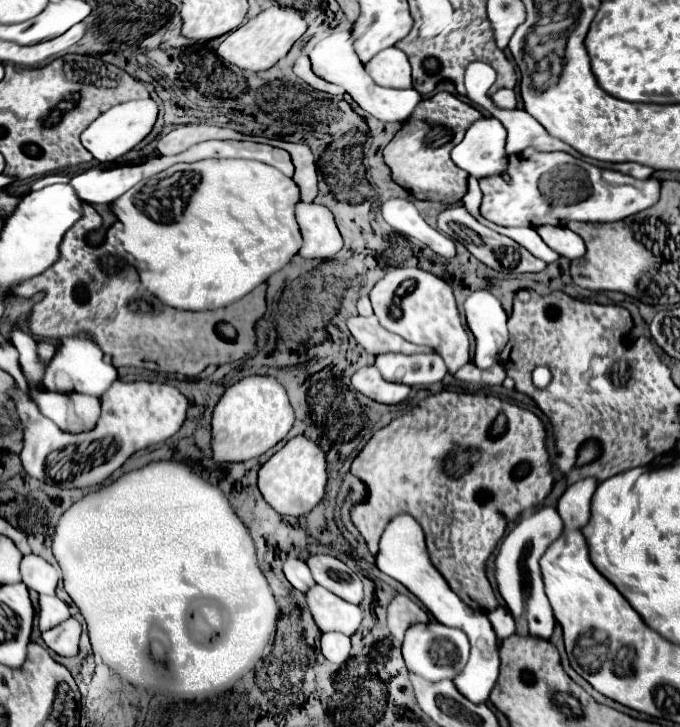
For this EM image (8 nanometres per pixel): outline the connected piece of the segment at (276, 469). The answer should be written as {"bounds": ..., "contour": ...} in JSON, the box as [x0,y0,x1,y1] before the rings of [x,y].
{"bounds":[259,435,327,517],"contour":[[[297,435],[285,443],[263,467],[259,469],[259,491],[265,501],[281,515],[301,517],[307,515],[325,495],[327,483],[327,461],[323,449],[307,439],[305,435]]]}

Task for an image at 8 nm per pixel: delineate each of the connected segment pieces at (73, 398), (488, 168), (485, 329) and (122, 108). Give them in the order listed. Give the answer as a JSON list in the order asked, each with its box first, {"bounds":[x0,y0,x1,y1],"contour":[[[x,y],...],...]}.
[{"bounds":[29,387,101,433],"contour":[[[31,387],[29,395],[37,403],[41,415],[57,423],[65,433],[91,431],[97,425],[101,403],[93,395],[55,393],[39,387]]]},{"bounds":[451,117,505,179],"contour":[[[495,117],[477,119],[465,133],[463,141],[451,151],[457,167],[465,169],[475,179],[485,175],[505,173],[505,127]]]},{"bounds":[465,289,509,369],"contour":[[[481,289],[467,297],[465,317],[477,341],[473,363],[479,369],[489,369],[493,363],[497,363],[499,353],[509,341],[507,315],[503,313],[499,299],[489,291]]]},{"bounds":[81,99,157,163],"contour":[[[153,99],[119,103],[119,105],[111,107],[109,111],[105,111],[99,119],[95,119],[87,127],[87,131],[81,135],[81,143],[85,145],[87,151],[91,151],[91,155],[97,161],[111,163],[117,157],[121,157],[127,151],[131,151],[139,141],[143,141],[149,135],[149,131],[153,129],[155,119],[157,119],[157,103]]]}]

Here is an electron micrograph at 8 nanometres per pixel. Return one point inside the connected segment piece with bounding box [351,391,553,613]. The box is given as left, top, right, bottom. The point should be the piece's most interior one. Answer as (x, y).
(416, 464)

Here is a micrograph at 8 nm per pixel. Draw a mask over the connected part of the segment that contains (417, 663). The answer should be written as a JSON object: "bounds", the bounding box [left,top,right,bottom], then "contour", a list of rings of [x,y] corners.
{"bounds":[401,621,469,681],"contour":[[[437,621],[415,623],[405,633],[401,651],[409,671],[413,671],[415,675],[423,675],[423,679],[429,681],[441,681],[441,679],[453,679],[465,667],[469,657],[469,641],[461,629],[449,629]]]}

